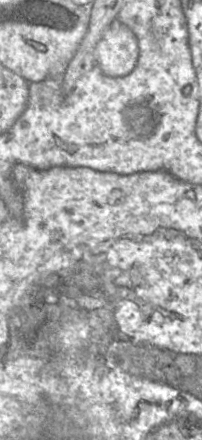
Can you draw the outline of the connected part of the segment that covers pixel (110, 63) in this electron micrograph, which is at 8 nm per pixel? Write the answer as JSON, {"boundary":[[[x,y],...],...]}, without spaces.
{"boundary":[[[114,20],[104,31],[94,51],[96,64],[109,77],[123,77],[135,68],[139,47],[129,27]]]}

